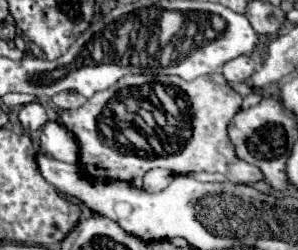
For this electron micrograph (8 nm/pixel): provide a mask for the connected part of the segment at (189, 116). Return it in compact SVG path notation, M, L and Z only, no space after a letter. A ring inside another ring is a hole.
M131 74L131 76L125 76L125 78L121 78L121 80L119 80L119 82L117 82L117 84L115 84L115 86L113 86L113 88L109 88L109 90L103 90L103 92L97 92L97 94L95 94L95 96L91 96L91 98L89 98L89 100L87 100L87 102L85 102L85 104L83 104L83 106L79 106L79 108L75 108L75 110L63 110L63 112L61 112L61 124L63 124L63 126L65 126L65 128L67 128L67 130L69 130L69 132L73 132L73 136L75 136L75 140L77 140L77 144L79 144L79 166L81 166L81 170L83 170L83 172L85 172L85 174L87 174L87 176L91 176L91 178L95 178L95 180L121 180L121 182L127 182L127 184L131 184L131 186L137 186L137 188L141 188L141 186L143 186L143 176L145 176L145 174L147 174L147 172L149 172L149 170L153 170L153 168L165 168L165 170L171 170L171 172L175 172L175 174L189 174L189 172L221 172L221 174L225 174L225 176L227 176L227 178L229 178L229 180L231 180L231 182L233 182L233 184L253 184L253 182L259 182L259 180L263 180L263 174L261 174L261 170L259 170L259 168L257 168L257 166L253 166L253 164L247 164L247 162L243 162L243 160L239 160L239 158L237 158L237 156L235 156L235 152L233 152L233 146L231 146L231 144L229 144L229 138L227 138L227 124L229 124L229 120L231 120L231 118L233 118L233 116L235 116L235 112L237 112L237 110L239 110L239 106L241 106L241 96L239 96L239 94L237 94L237 92L235 92L235 90L233 90L233 88L231 88L231 86L229 86L229 84L227 84L227 80L225 80L225 78L223 78L223 76L221 76L221 74L207 74L207 76L201 76L201 78L197 78L197 80L191 80L191 82L187 82L187 80L183 80L183 78L177 78L177 76L169 76L169 96L167 96L167 92L165 92L165 88L163 88L163 86L161 86L161 84L155 84L155 78L157 78L157 76L151 76L151 74L139 74L139 76L133 76L133 74ZM121 82L123 82L123 88L121 88L121 90L119 90L119 94L117 94L117 86L119 86L119 84L121 84ZM113 98L115 98L115 100L117 100L117 102L125 102L125 104L137 104L137 108L135 108L135 110L149 110L149 112L151 112L151 114L153 114L153 118L157 118L157 116L163 116L163 114L165 114L165 122L159 122L159 124L155 124L155 128L149 128L149 126L145 126L145 128L141 128L141 126L139 126L139 124L135 124L135 122L125 122L125 120L119 120L119 118L117 118L117 114L115 114L115 112L113 112L113 110L111 110L111 108L109 108L109 102L111 102L111 100L113 100ZM171 98L173 98L173 102L179 102L179 108L175 108L175 106L173 106L173 108L171 108L171 102L169 102L169 100L171 100Z

